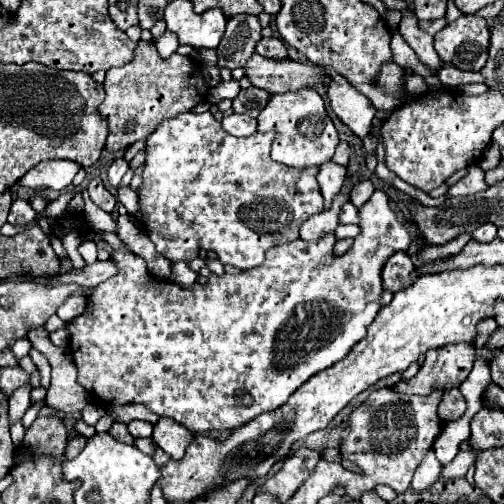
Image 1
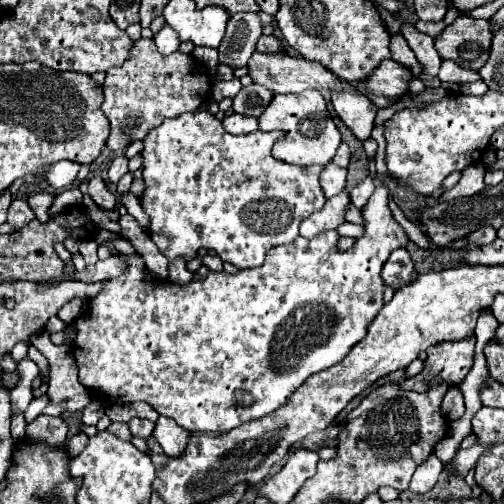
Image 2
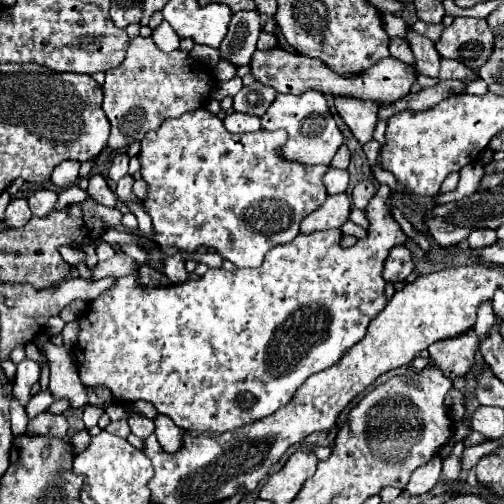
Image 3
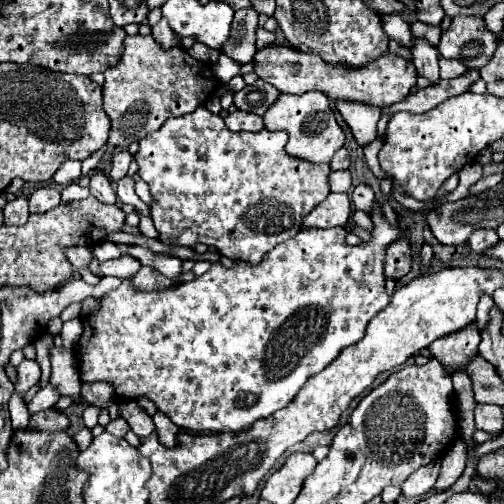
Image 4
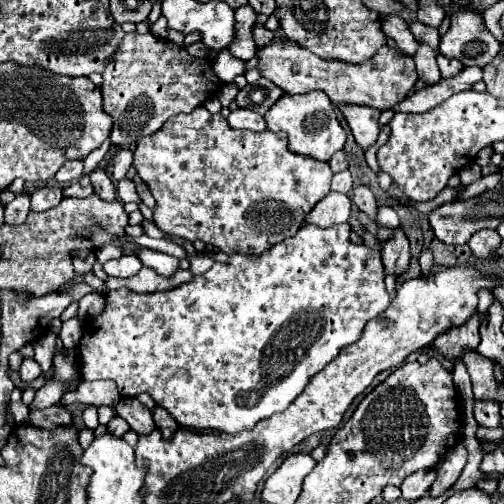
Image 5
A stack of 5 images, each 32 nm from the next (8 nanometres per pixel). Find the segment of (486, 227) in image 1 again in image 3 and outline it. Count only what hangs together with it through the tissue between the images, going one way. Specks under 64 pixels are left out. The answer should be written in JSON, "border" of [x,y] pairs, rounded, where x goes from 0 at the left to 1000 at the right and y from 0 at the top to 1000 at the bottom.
{"border":[[[952,452],[952,456],[944,456],[944,460],[933,464],[929,484],[933,484],[937,496],[952,496],[952,492],[964,492],[964,488],[984,484],[984,476],[988,476],[988,468],[984,468],[980,456],[972,456],[972,452]]]}

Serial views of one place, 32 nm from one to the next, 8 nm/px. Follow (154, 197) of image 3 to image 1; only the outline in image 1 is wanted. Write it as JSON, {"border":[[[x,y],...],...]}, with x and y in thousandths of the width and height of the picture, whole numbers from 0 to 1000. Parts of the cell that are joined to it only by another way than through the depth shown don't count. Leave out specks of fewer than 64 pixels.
{"border":[[[365,222],[341,238],[325,238],[317,246],[317,254],[310,254],[310,262],[302,262],[302,270],[290,274],[290,321],[286,321],[286,341],[282,341],[282,373],[274,377],[274,405],[278,405],[278,417],[282,425],[290,425],[290,464],[298,468],[298,476],[306,480],[310,496],[329,508],[337,520],[353,520],[353,516],[365,516],[365,520],[377,520],[385,516],[385,508],[393,508],[393,500],[405,492],[405,496],[417,496],[417,500],[429,500],[429,508],[437,512],[440,524],[460,524],[476,536],[492,536],[492,532],[508,532],[524,520],[524,500],[548,484],[567,484],[567,480],[579,480],[591,472],[591,452],[595,444],[635,421],[643,413],[643,393],[639,393],[639,381],[635,381],[635,369],[631,369],[631,357],[627,357],[627,345],[631,345],[631,329],[627,333],[571,333],[567,325],[556,325],[556,321],[544,321],[536,313],[536,290],[540,290],[540,262],[508,262],[500,270],[480,270],[480,274],[468,274],[460,266],[452,266],[440,246],[417,226],[417,222],[401,222],[401,226],[389,226],[389,222]]]}

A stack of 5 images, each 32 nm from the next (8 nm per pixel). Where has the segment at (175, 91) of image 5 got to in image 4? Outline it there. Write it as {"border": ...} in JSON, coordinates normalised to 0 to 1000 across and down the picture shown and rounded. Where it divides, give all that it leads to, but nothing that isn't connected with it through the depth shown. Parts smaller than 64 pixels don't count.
{"border":[[[250,71],[246,79],[246,111],[238,111],[238,127],[214,135],[206,143],[206,222],[222,238],[222,258],[214,286],[230,294],[254,294],[262,282],[274,282],[294,262],[306,262],[317,254],[337,230],[361,230],[373,222],[385,222],[405,194],[413,194],[425,183],[425,171],[433,179],[437,163],[429,155],[429,167],[417,151],[417,131],[409,131],[397,119],[385,119],[373,111],[373,103],[357,103],[353,95],[341,95],[325,103],[302,71]]]}

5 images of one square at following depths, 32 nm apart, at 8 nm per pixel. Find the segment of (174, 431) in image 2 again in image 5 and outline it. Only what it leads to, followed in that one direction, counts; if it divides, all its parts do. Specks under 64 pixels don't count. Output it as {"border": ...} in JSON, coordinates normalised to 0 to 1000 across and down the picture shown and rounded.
{"border":[[[313,806],[302,813],[302,821],[306,821],[306,837],[321,853],[325,869],[337,869],[353,845],[349,833],[341,833],[341,825],[333,825],[333,817],[325,817],[325,810],[313,810]]]}

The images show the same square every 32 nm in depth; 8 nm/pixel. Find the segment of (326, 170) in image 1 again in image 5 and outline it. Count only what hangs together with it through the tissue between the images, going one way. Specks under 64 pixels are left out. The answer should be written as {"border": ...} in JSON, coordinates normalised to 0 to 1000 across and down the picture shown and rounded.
{"border":[[[690,337],[663,345],[663,353],[659,353],[659,377],[663,381],[687,381],[687,385],[694,385],[694,377],[698,377],[698,349],[694,349]]]}

